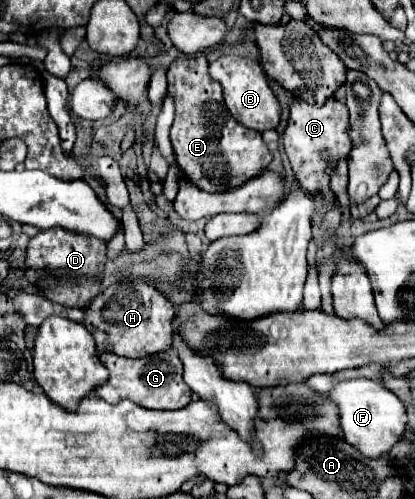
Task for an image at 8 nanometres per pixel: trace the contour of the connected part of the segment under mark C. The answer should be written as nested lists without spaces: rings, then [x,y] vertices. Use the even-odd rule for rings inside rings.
[[[285,91],[285,93],[287,97],[291,97],[291,103],[289,103],[289,121],[281,137],[283,137],[283,147],[291,161],[293,173],[299,179],[299,183],[305,189],[309,189],[313,197],[319,197],[325,203],[335,203],[335,193],[329,187],[329,181],[337,167],[337,161],[341,157],[349,157],[351,153],[351,137],[349,137],[351,125],[349,125],[347,105],[335,97],[329,97],[329,101],[317,107],[317,105],[303,101],[301,97],[295,97],[295,93],[291,91]],[[323,153],[329,153],[333,161],[331,163],[325,161],[321,157]]]

